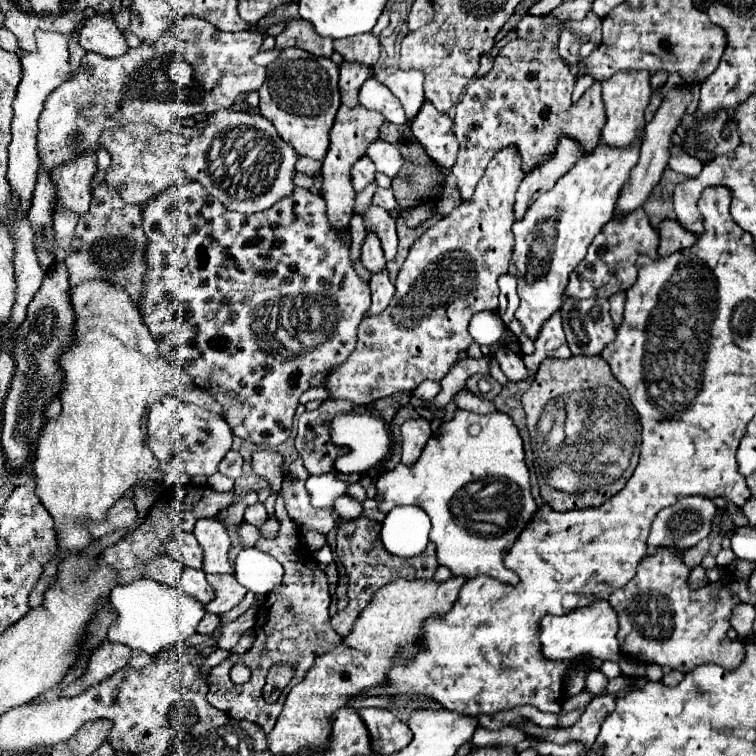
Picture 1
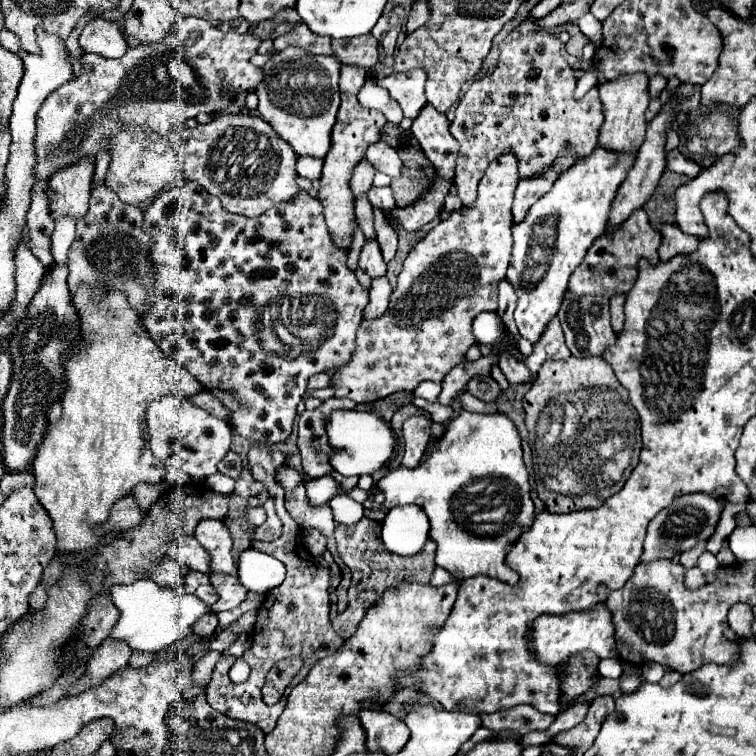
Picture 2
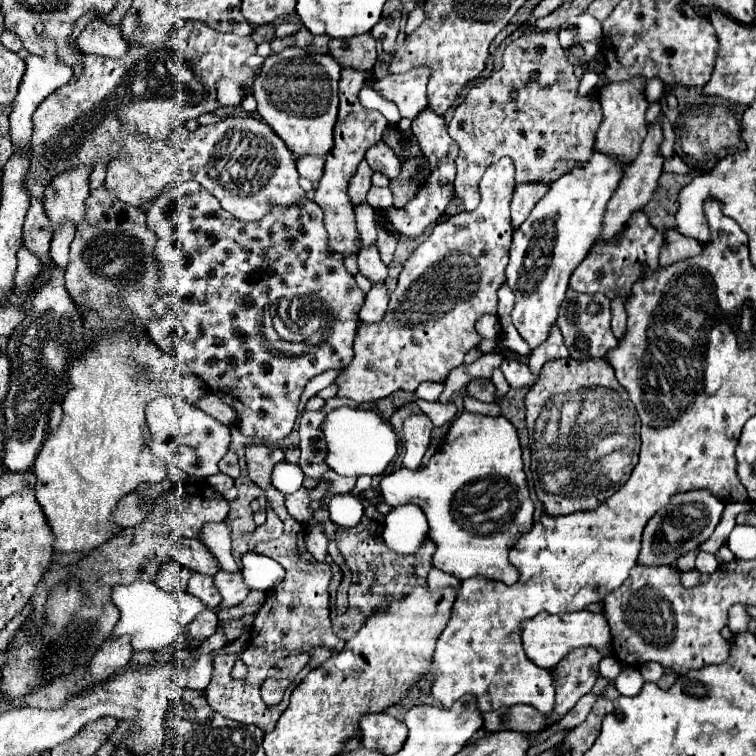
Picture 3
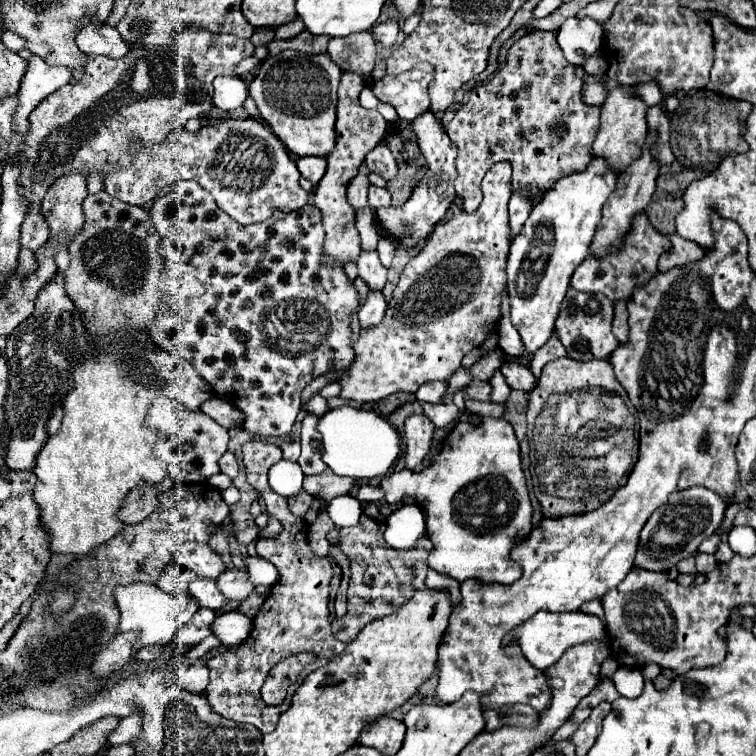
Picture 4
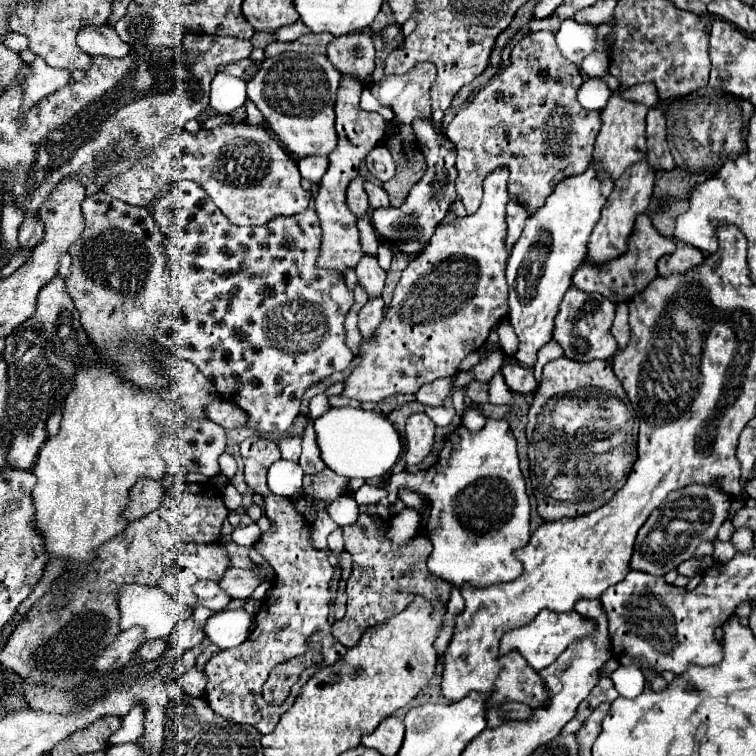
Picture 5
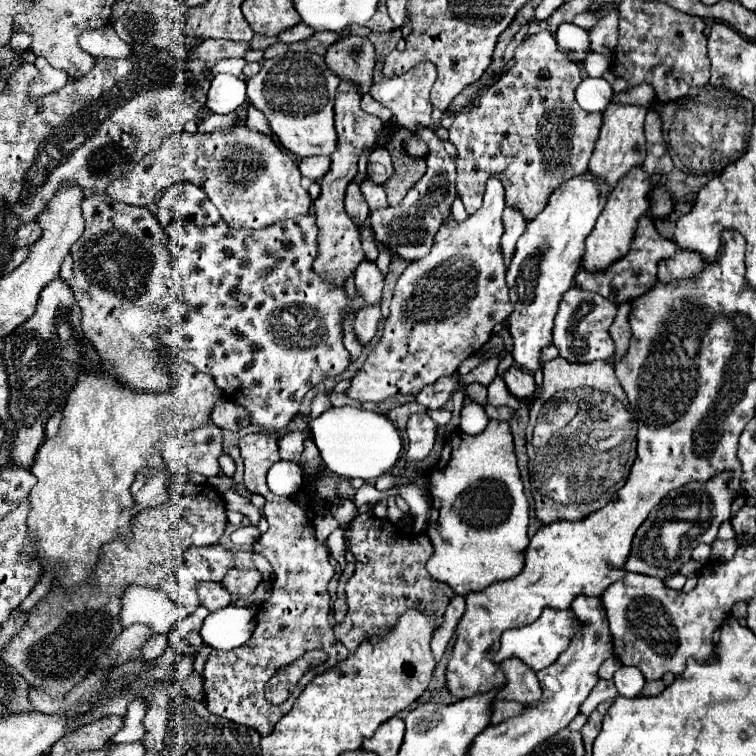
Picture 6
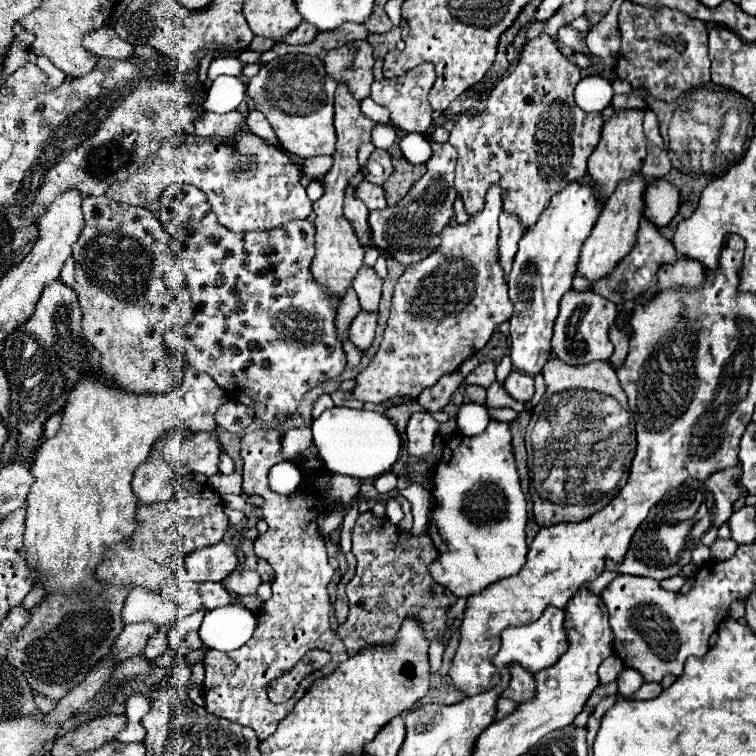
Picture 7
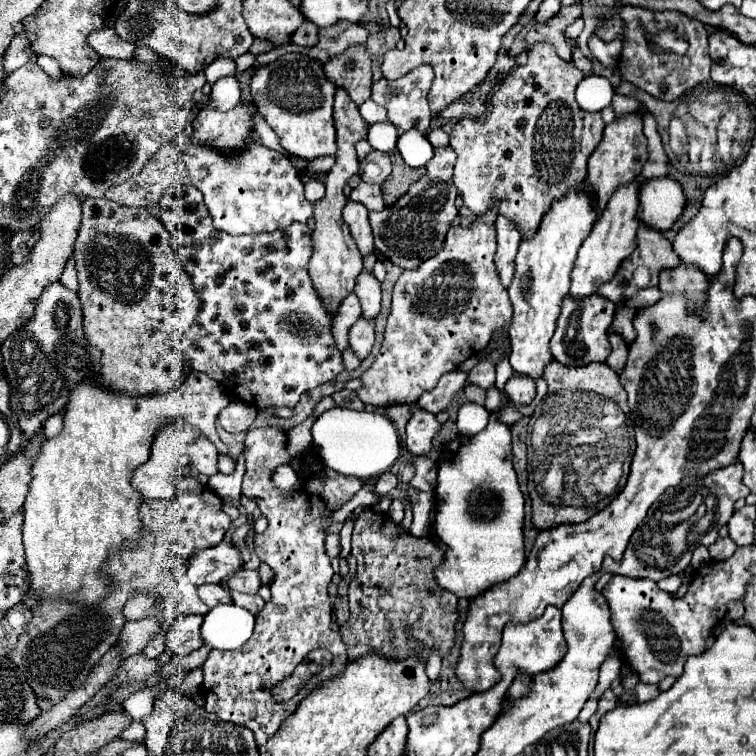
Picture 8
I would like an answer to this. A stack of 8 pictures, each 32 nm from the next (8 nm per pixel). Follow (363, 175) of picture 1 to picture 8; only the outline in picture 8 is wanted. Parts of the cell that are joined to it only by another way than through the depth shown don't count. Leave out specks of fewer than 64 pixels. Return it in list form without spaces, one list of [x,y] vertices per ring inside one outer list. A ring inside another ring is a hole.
[[[348,202],[342,218],[352,232],[352,238],[356,240],[360,254],[366,256],[366,254],[374,252],[374,238],[372,238],[372,230],[370,230],[370,222],[368,222],[368,210],[362,204]]]

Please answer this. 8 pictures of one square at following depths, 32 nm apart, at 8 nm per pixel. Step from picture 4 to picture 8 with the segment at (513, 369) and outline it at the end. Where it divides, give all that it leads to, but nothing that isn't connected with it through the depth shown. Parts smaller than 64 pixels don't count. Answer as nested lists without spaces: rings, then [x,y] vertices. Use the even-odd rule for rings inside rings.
[[[516,374],[506,382],[506,396],[514,406],[528,406],[536,398],[536,382]]]

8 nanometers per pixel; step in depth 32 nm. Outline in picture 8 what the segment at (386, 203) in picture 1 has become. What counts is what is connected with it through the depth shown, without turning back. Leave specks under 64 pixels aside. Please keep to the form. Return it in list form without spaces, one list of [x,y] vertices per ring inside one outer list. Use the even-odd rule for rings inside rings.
[[[360,182],[356,188],[352,188],[352,192],[350,192],[348,198],[354,200],[354,202],[364,204],[368,210],[382,210],[384,208],[380,186],[374,186],[374,184]]]

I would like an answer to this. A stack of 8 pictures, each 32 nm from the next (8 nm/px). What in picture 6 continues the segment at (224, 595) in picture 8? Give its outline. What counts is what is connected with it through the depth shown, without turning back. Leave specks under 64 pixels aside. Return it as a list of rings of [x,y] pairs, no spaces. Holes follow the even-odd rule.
[[[200,582],[198,596],[202,600],[202,606],[206,606],[208,610],[218,610],[232,604],[232,596],[224,592],[224,586],[218,582]]]

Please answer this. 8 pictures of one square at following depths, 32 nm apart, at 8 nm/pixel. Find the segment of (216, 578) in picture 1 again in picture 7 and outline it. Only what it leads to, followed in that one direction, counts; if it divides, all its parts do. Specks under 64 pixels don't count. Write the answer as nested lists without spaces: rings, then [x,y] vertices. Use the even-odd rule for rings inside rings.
[[[238,568],[230,576],[226,576],[226,580],[222,584],[224,584],[224,588],[230,594],[256,594],[260,582],[262,580],[260,580],[260,576],[258,576],[256,570]]]

